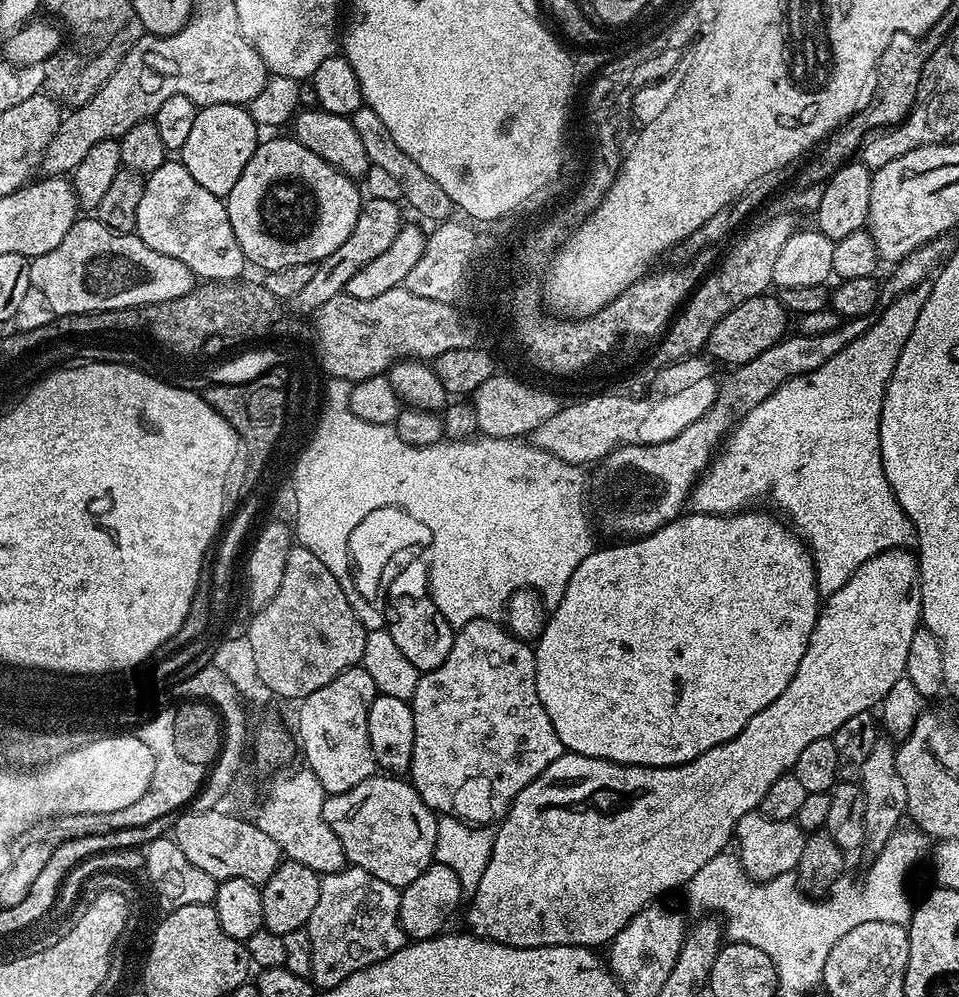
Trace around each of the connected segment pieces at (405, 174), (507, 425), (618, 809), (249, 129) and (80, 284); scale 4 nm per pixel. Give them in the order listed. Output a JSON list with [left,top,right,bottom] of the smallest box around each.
[[350,106,454,222],[470,374,562,440],[468,548,922,949],[178,104,258,198],[30,218,194,318]]

